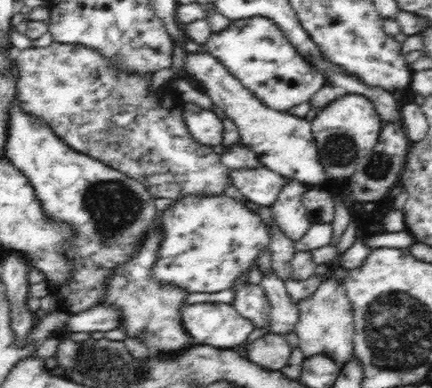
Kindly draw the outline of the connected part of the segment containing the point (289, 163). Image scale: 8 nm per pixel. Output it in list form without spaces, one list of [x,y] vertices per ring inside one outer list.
[[[207,52],[186,53],[182,72],[183,75],[193,76],[211,97],[213,104],[219,106],[233,120],[238,128],[240,141],[254,150],[264,167],[306,186],[320,185],[327,181],[328,176],[320,161],[311,123],[305,117],[296,117],[265,106],[221,62]]]

